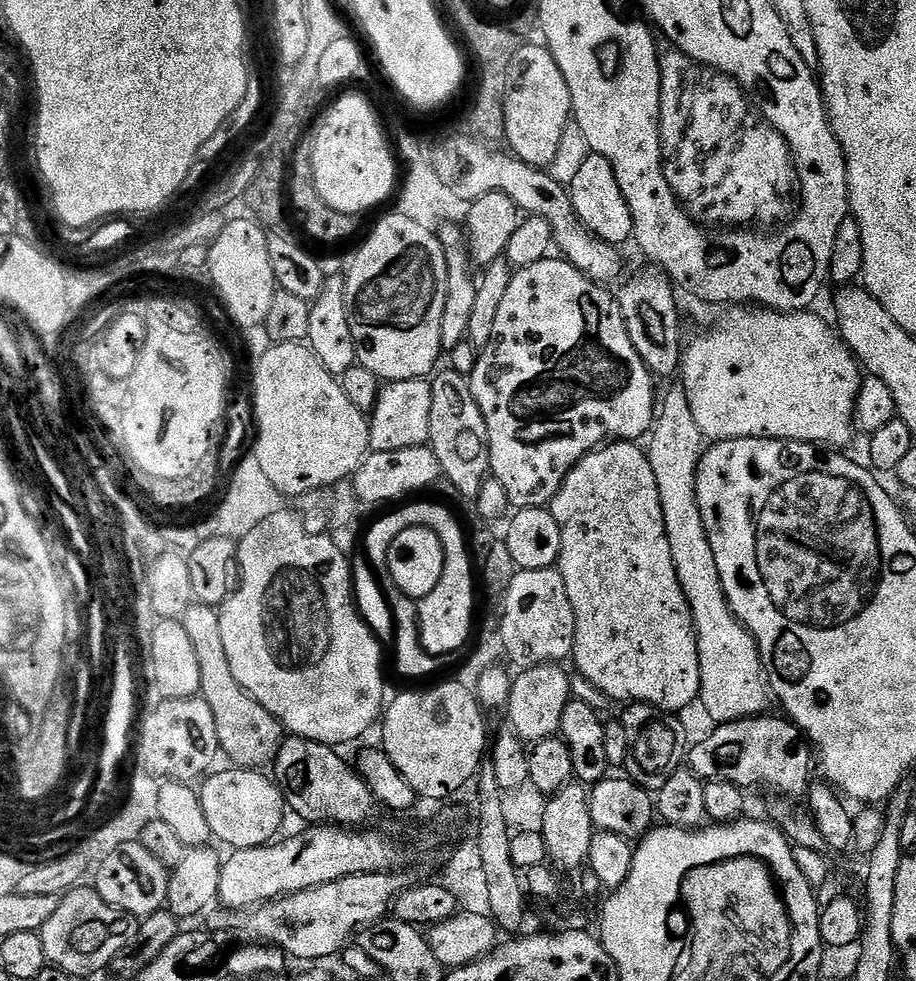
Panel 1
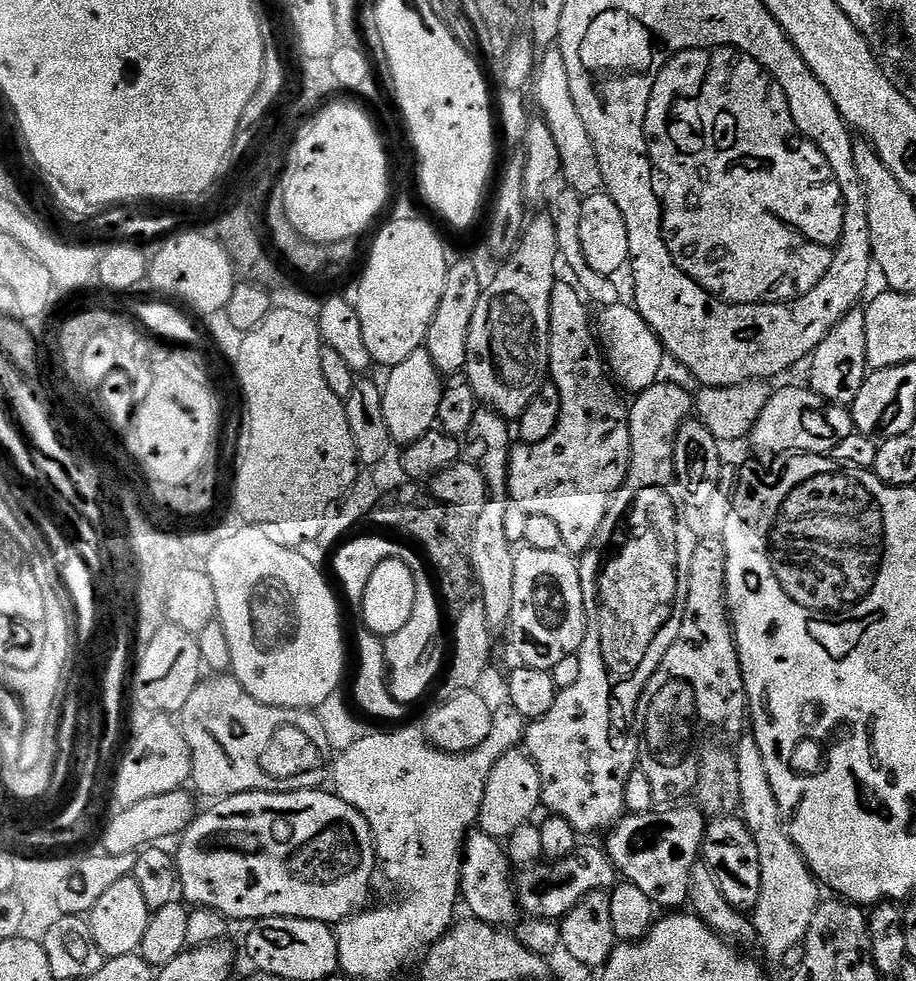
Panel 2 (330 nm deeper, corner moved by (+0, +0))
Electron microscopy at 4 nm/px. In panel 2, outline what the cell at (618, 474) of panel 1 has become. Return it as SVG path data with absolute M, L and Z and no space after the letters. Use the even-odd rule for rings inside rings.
M557 282L552 287L548 372L551 379L553 376L560 380L556 381L560 389L560 417L550 438L537 444L517 443L506 469L511 503L522 506L528 516L543 514L551 518L562 534L564 548L572 554L585 552L598 534L609 499L626 478L630 454L628 408L620 401L621 393L610 379L587 307L575 283Z

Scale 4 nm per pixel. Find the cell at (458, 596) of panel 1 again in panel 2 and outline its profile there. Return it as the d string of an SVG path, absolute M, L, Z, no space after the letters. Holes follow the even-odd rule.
M429 572L414 573L414 582L418 582L416 593L414 594L414 610L410 613L410 622L398 630L398 634L387 637L384 640L384 657L388 667L388 689L390 694L399 704L411 706L416 704L428 692L428 687L432 683L437 683L436 675L441 675L446 664L446 652L444 656L444 616L442 611L442 601L438 595L438 589L434 583L434 577Z

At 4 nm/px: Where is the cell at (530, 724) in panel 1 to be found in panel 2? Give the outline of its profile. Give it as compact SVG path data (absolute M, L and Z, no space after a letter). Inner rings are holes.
M513 750L506 753L498 762L494 762L494 770L490 770L490 778L486 782L486 794L482 794L482 808L478 821L479 831L490 834L490 838L507 841L518 826L529 823L541 807L540 795L542 782L538 778L538 766L523 750Z

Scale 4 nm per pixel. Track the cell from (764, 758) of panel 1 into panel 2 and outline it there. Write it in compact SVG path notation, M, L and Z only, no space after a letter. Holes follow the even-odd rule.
M684 806L625 814L607 833L606 851L617 873L643 890L660 910L680 910L687 905L692 867L701 859L704 846L704 813L696 806L680 807Z

